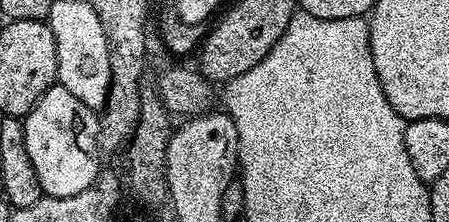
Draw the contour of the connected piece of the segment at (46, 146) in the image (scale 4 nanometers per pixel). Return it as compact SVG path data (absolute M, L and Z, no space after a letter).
M56 83L45 90L22 122L29 160L33 163L33 171L37 171L37 183L41 183L46 196L81 195L81 191L91 188L101 172L96 110L85 107L81 99L69 95L65 87Z

